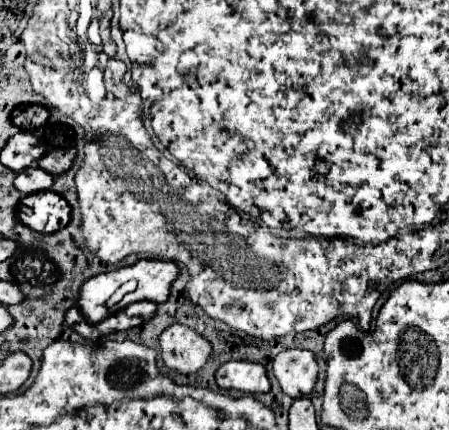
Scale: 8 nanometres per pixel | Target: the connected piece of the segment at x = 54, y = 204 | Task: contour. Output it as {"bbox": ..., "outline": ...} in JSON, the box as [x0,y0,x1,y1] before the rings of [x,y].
{"bbox":[16,190,70,234],"outline":[[[52,190],[24,196],[16,206],[16,218],[34,232],[52,234],[70,222],[70,206]]]}

